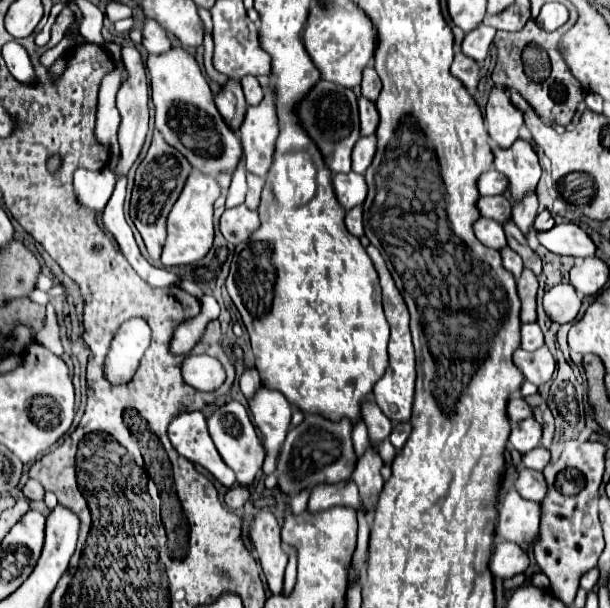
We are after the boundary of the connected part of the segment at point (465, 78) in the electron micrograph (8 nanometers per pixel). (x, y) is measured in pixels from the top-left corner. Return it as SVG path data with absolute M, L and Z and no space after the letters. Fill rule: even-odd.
M461 51L455 53L455 59L453 59L453 65L451 65L451 75L457 77L465 89L473 95L477 91L477 83L479 83L479 65L469 59L467 55L463 55Z

